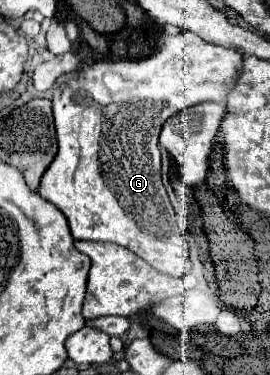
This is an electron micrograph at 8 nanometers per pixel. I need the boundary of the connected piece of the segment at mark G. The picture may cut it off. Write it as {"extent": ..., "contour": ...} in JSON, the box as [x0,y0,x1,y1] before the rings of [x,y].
{"extent":[39,31,243,277],"contour":[[[181,31],[177,35],[167,37],[167,43],[163,43],[163,49],[159,49],[155,55],[141,59],[141,61],[97,61],[91,65],[85,65],[75,77],[71,77],[67,83],[59,85],[53,91],[53,115],[55,115],[55,127],[57,127],[57,141],[59,141],[59,153],[55,157],[55,161],[49,165],[49,169],[45,171],[43,179],[41,179],[41,187],[39,187],[39,195],[47,201],[51,201],[69,221],[71,227],[71,235],[75,239],[83,239],[83,241],[109,241],[121,247],[127,247],[129,251],[133,251],[137,257],[145,259],[155,271],[171,275],[171,277],[183,277],[189,269],[191,269],[191,261],[189,261],[189,249],[187,243],[181,237],[181,231],[177,227],[175,221],[175,209],[167,197],[167,191],[161,183],[161,153],[159,153],[159,131],[163,127],[163,123],[173,115],[179,113],[191,105],[197,103],[205,103],[205,101],[215,101],[225,105],[227,103],[227,93],[235,87],[235,81],[239,79],[243,69],[243,55],[235,49],[225,49],[213,43],[205,43],[201,37],[197,37],[191,31]]]}

